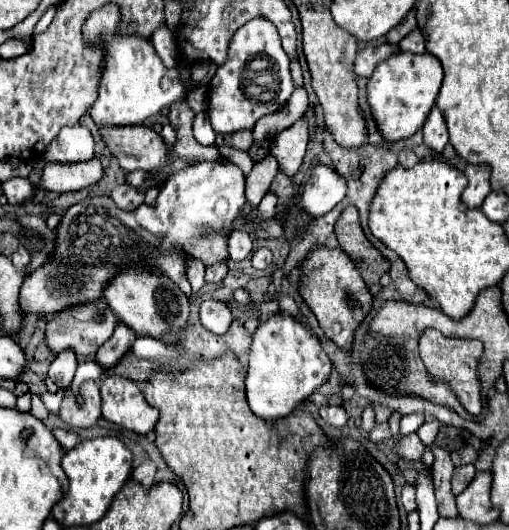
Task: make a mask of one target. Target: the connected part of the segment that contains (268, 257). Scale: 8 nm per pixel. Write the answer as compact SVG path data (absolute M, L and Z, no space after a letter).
M262 247L262 249L256 249L254 255L252 255L252 267L254 269L266 269L268 265L272 263L272 251Z

